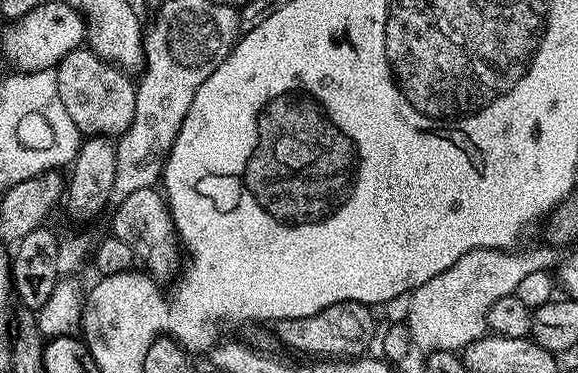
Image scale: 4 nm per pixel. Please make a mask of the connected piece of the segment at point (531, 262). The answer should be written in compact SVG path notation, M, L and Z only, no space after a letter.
M551 244L544 245L525 252L472 249L446 272L417 286L407 300L405 327L410 343L425 354L431 351L459 352L475 339L484 337L488 329L489 310L496 300L516 293L520 281L528 273L550 271L560 265L562 251Z

